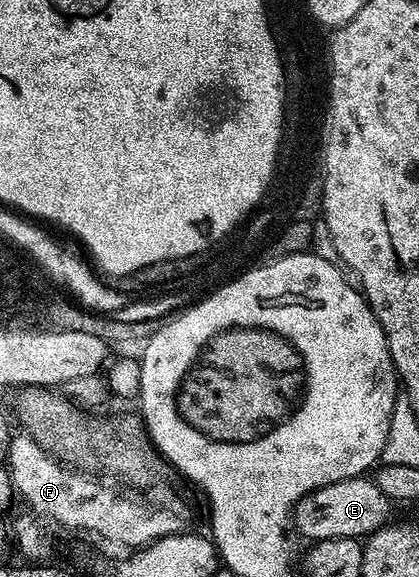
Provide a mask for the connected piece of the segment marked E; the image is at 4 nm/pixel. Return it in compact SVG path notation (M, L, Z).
M368 475L356 476L307 493L293 507L293 524L296 531L298 533L301 531L309 542L335 538L355 540L370 536L384 524L390 523L389 508L391 501L385 497L383 490L379 490L379 486L372 478Z

